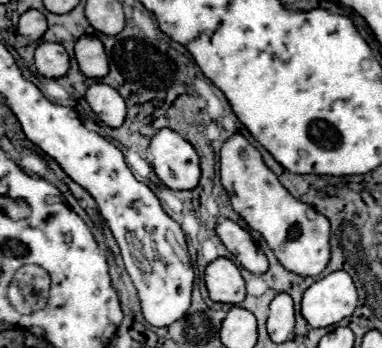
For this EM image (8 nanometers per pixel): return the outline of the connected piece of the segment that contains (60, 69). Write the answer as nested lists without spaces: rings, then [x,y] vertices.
[[[40,43],[34,53],[36,71],[44,77],[62,77],[70,69],[70,59],[60,43]]]

